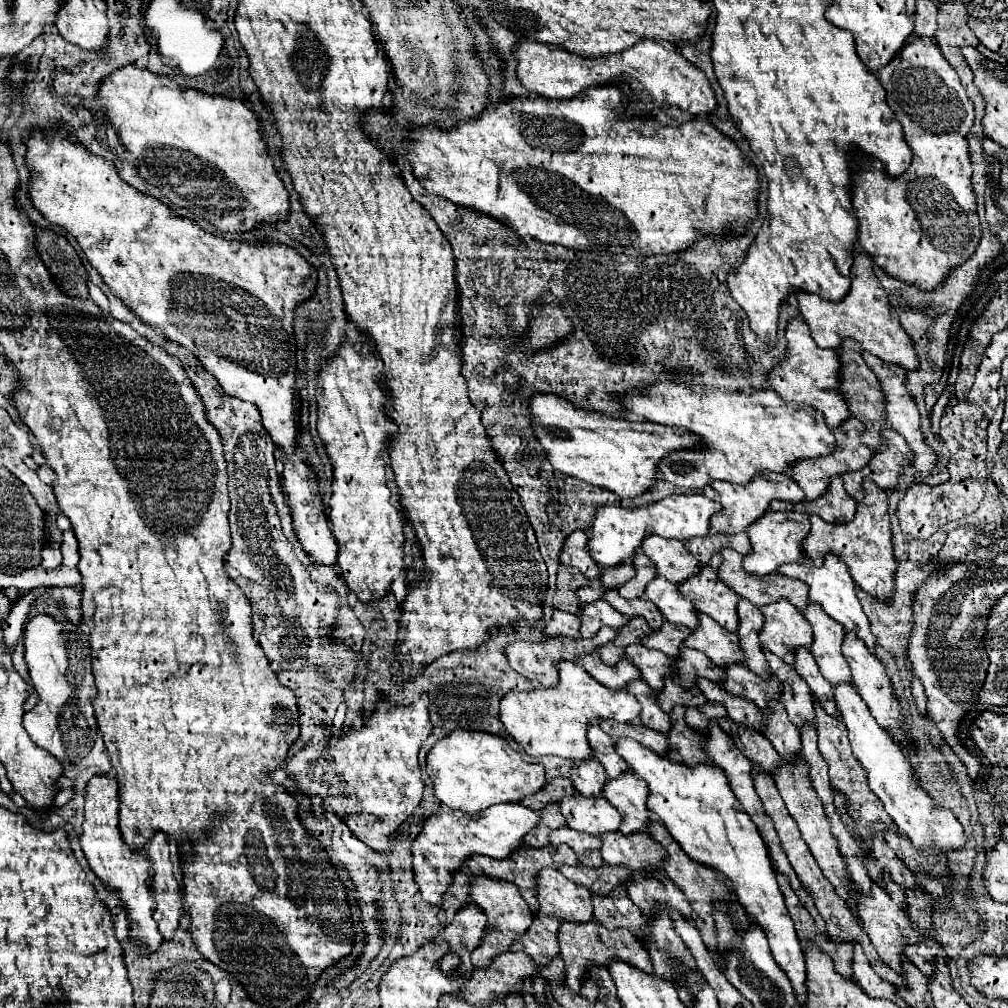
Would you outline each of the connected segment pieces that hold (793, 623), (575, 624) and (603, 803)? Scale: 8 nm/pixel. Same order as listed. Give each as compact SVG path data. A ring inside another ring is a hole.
M785 599L761 607L761 613L765 617L763 629L759 631L761 645L793 665L793 651L797 647L811 647L811 625L795 605Z
M553 609L553 617L543 629L545 635L567 635L567 637L579 637L579 617L573 613L563 613Z
M575 793L575 797L563 797L559 809L571 829L591 835L615 831L621 823L619 811L611 807L605 797L583 797L581 793Z

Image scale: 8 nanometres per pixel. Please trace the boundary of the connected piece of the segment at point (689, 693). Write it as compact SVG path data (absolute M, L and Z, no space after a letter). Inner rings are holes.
M667 679L663 681L663 689L657 693L655 697L659 701L659 707L663 711L671 711L673 705L701 705L705 699L703 699L703 693L695 687L695 689L683 689L681 685L677 685L675 681Z

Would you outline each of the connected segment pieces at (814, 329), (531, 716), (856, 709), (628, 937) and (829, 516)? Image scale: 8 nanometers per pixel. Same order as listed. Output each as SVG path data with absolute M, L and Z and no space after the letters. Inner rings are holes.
M857 253L853 257L851 289L841 301L825 301L819 295L811 295L807 291L795 291L795 297L797 297L797 305L803 315L803 321L809 325L813 341L819 347L837 349L845 337L853 337L863 345L865 351L869 351L875 357L881 357L883 361L897 363L905 369L917 367L915 349L909 341L909 335L903 333L897 313L891 311L887 293L879 285L879 279L873 273L871 257L863 253Z
M559 661L559 683L555 687L537 687L531 693L511 691L501 701L499 719L507 733L533 755L557 755L571 761L583 761L591 755L587 741L587 723L591 719L615 719L631 723L639 717L639 701L627 691L613 691L591 681L587 671L575 661Z
M835 685L835 703L841 719L847 725L853 755L867 771L871 791L883 801L885 811L891 815L895 825L913 841L915 847L933 855L937 855L939 851L963 847L965 837L961 823L949 809L937 809L933 799L921 787L917 787L907 761L909 757L903 755L903 751L891 741L889 733L877 725L857 689L853 685Z
M561 921L561 927L559 927L559 947L561 947L561 959L565 961L565 983L579 991L579 985L583 981L583 975L589 967L589 963L595 963L595 965L601 965L601 967L607 967L607 963L611 959L621 959L637 969L643 969L647 973L651 973L651 961L647 957L647 951L643 949L643 945L639 945L639 941L635 939L635 935L631 931L625 931L625 929L615 929L615 931L609 931L603 923L599 921L587 921L587 923L573 923L573 921Z
M835 477L831 481L831 489L817 497L817 501L801 501L799 505L791 505L789 501L771 501L773 511L799 511L799 513L815 513L829 523L847 523L855 515L855 501L845 493L843 479Z

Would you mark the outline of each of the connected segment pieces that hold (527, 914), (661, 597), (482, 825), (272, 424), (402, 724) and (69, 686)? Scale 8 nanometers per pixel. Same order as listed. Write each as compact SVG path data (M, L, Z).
M475 877L475 881L471 881L471 899L487 915L487 929L483 933L483 941L479 943L479 949L475 949L475 953L471 955L471 961L475 967L487 967L491 957L509 949L509 945L525 929L529 929L533 913L521 897L519 889L515 889L515 885L507 885L507 881L495 881L495 877Z
M657 575L653 581L649 581L645 597L657 605L657 609L669 623L687 625L689 629L697 627L697 611L693 603L687 601L677 591L677 585L671 585L671 581L667 581L665 577Z
M521 803L491 805L491 809L483 809L481 817L477 819L467 817L467 813L459 811L443 811L431 815L411 843L413 879L419 885L423 901L439 905L441 895L447 891L451 873L457 871L469 855L479 853L495 859L509 857L519 845L523 845L523 837L537 825L537 819L537 813L523 807Z
M31 131L31 137L25 141L27 145L27 167L31 173L31 181L29 181L29 199L33 203L33 207L49 221L55 223L59 227L63 227L65 231L69 231L77 243L81 245L83 253L87 255L89 263L99 271L99 275L103 277L103 281L113 289L113 293L117 297L121 297L129 309L133 313L137 313L141 317L141 321L145 321L151 327L157 327L163 331L163 335L183 347L187 347L189 351L197 351L193 353L195 357L199 357L201 365L219 381L219 385L223 387L223 391L231 397L237 397L241 401L249 401L253 405L259 407L261 417L263 417L263 427L269 431L271 439L275 445L281 445L285 449L287 455L291 455L295 451L295 407L293 407L293 397L295 397L295 337L293 337L293 307L299 301L305 301L307 297L313 295L315 285L317 285L317 271L293 249L287 247L279 241L255 241L255 243L247 243L247 241L227 241L223 237L215 237L207 231L203 231L197 223L193 223L191 219L179 217L175 215L167 205L163 205L159 199L145 195L137 189L133 189L131 185L127 185L119 173L115 173L115 165L111 165L111 161L95 157L93 153L87 153L87 149L83 149L83 145L71 145L71 141L63 139L61 135L49 135L49 133L39 133L39 131Z
M381 695L381 699L375 703L373 713L361 727L351 727L347 731L341 729L339 735L331 735L329 725L319 723L313 739L287 761L285 771L289 773L289 779L295 781L295 791L301 797L309 797L323 809L331 809L349 827L351 835L361 839L367 847L375 851L389 851L391 845L387 837L393 835L413 815L423 797L417 753L429 733L431 723L427 695L419 697L419 701L411 705L393 705L385 695Z
M39 613L29 617L23 629L25 635L25 661L39 701L23 715L23 727L31 741L55 755L63 765L77 763L89 755L97 739L97 719L93 711L93 697L97 693L91 673L89 635L83 625L57 621L53 615Z

